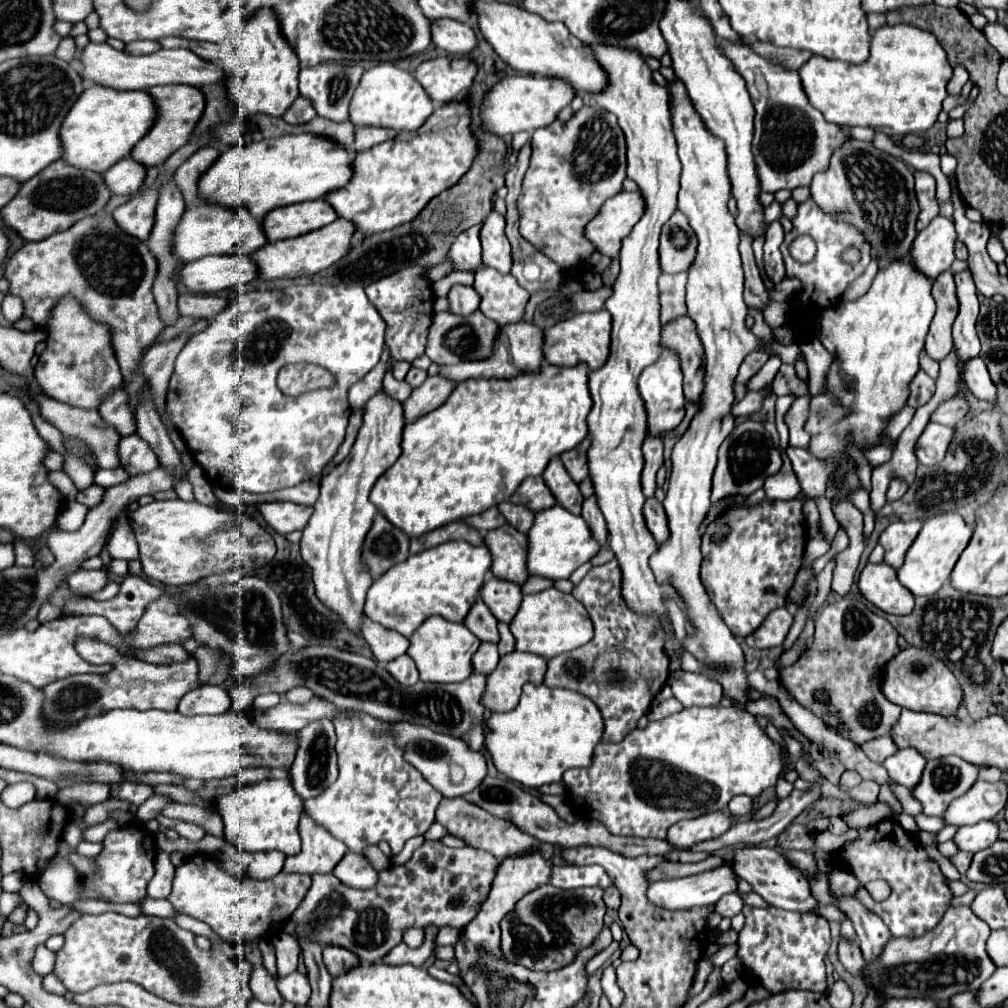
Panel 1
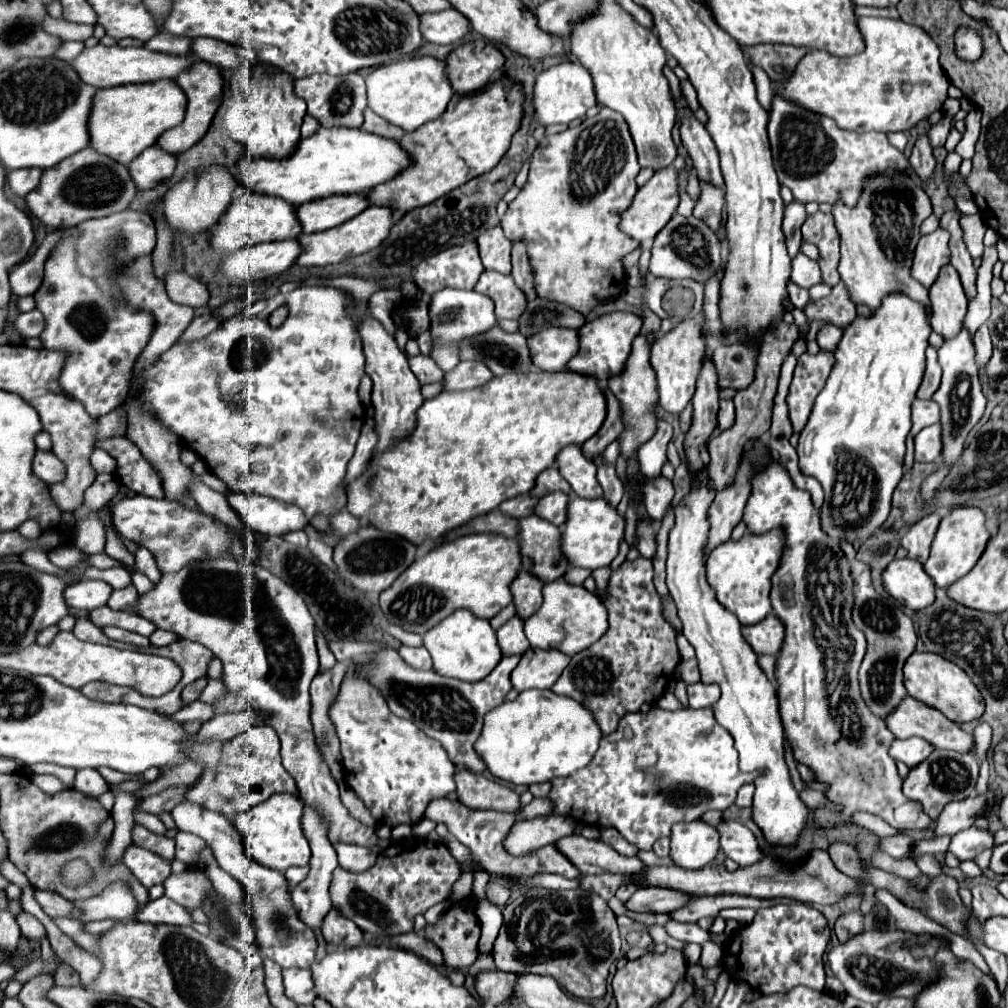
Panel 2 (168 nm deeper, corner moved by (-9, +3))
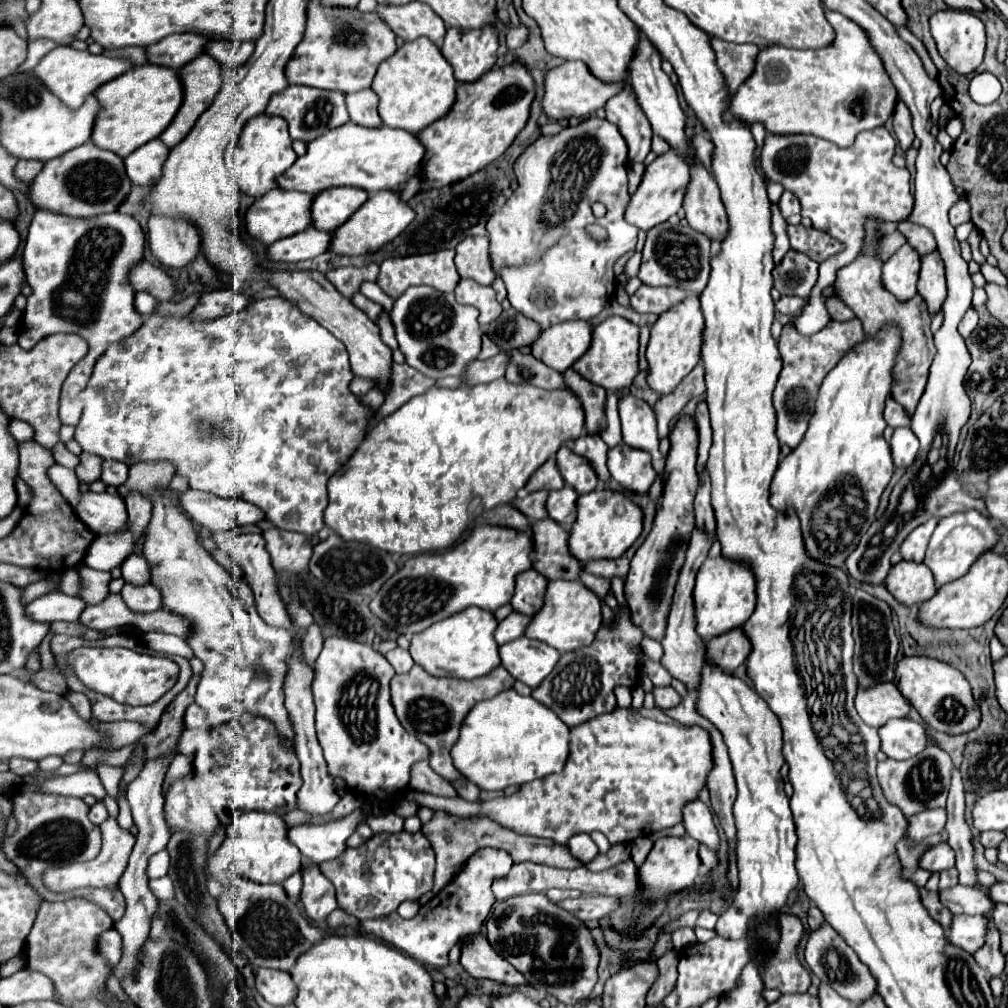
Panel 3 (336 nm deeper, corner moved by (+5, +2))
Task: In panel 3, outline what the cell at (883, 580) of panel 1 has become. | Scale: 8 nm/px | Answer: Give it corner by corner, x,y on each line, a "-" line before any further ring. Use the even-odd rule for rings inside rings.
898,562
886,576
886,590
904,606
922,604
936,594
932,572
924,564

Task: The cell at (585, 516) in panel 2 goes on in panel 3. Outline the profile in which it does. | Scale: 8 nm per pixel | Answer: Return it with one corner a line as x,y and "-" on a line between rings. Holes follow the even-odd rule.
598,486
594,492
584,494
576,502
576,522
572,524
568,536
568,550
580,562
602,560
602,558
618,558
622,556
632,542
642,532
642,512
640,508
630,502
626,496
608,490
606,486

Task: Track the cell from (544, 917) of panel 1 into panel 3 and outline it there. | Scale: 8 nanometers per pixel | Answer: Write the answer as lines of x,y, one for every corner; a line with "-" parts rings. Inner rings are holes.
524,894
496,902
486,920
486,928
486,938
492,944
492,948
496,948
500,956
504,956
516,970
520,970
534,988
544,990
558,1002
570,1006
590,998
598,982
596,968
600,964
600,950
596,940
592,938
592,930
582,920
576,920
576,916
572,916
570,912
564,912
564,908
560,908
558,904
546,900
544,894

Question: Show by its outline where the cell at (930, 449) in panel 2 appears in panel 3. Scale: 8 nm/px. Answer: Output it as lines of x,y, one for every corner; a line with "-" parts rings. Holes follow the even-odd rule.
896,428
892,442
892,458
894,458
894,466
904,466
908,468
918,452
918,440
916,434
910,428

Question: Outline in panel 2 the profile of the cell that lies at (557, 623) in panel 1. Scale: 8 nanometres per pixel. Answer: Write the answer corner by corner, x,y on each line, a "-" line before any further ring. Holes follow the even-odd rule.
564,579
544,585
542,607
526,619
524,631
530,645
540,649
558,649
566,655
576,655
578,651
596,643
608,629
608,611
596,593
584,587
572,585

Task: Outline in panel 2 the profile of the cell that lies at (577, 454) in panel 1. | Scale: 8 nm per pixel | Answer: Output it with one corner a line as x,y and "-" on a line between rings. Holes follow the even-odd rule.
600,383
604,395
606,395
606,405
608,405
608,413
606,413
606,421
602,423
600,431
582,445
582,451
586,453
586,457
590,459
592,455
602,453
614,439
620,437
620,433
624,431
624,423
622,423
622,405
620,401
614,397
614,393
606,387
606,383

